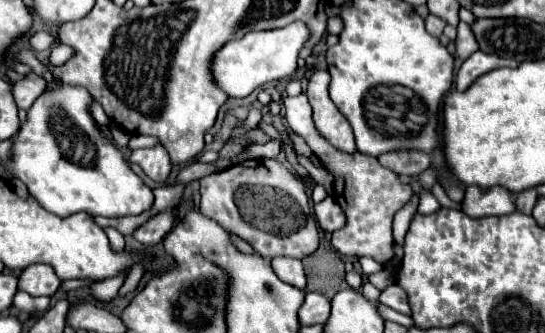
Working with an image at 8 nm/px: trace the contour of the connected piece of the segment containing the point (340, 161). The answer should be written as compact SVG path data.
M301 93L299 97L285 97L283 103L285 103L285 119L289 127L307 141L307 145L313 149L313 153L319 157L325 169L333 175L331 195L347 217L345 227L337 229L331 237L333 247L347 257L373 257L381 265L389 263L395 255L391 223L395 213L411 201L413 197L411 185L403 183L395 173L381 167L377 159L363 153L353 153L353 155L339 153L333 145L329 145L323 137L319 137L319 131L313 125L311 105L305 93Z

